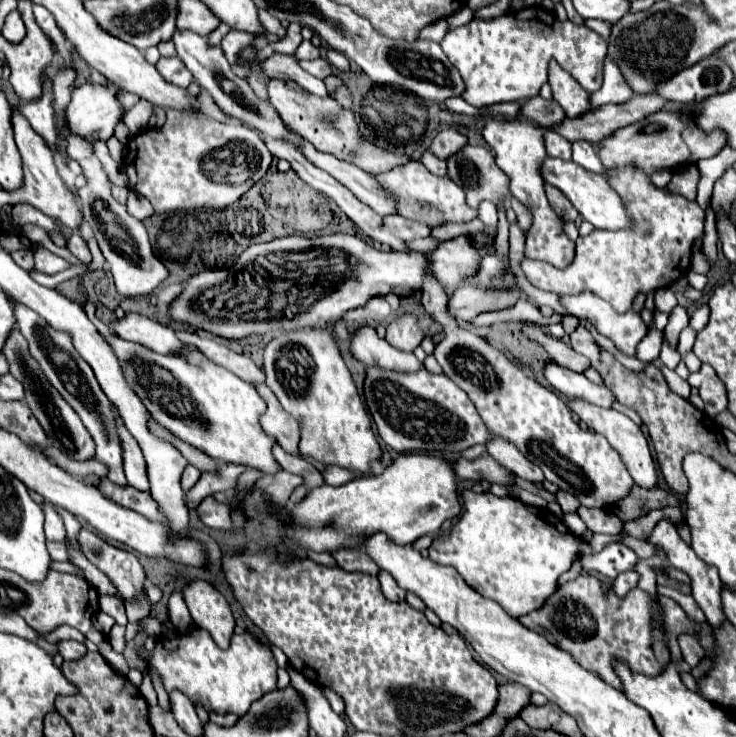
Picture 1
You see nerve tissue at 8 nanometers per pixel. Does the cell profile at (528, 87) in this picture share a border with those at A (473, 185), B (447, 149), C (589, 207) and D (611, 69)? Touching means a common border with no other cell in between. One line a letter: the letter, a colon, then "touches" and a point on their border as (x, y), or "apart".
A: apart
B: apart
C: apart
D: touches (602, 75)

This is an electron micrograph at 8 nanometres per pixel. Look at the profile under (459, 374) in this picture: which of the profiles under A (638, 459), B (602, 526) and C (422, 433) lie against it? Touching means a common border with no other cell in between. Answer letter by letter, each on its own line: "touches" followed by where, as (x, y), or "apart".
A: touches (617, 452)
B: touches (596, 507)
C: touches (471, 402)

